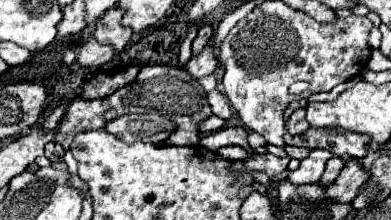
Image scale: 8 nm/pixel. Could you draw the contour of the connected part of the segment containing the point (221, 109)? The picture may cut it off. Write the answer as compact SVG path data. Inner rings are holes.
M218 90L208 92L208 94L206 94L206 100L208 100L210 108L212 108L212 114L216 114L218 118L228 120L228 118L232 116L232 110L230 110L228 100L226 100L226 98L224 98L224 94L220 94Z

